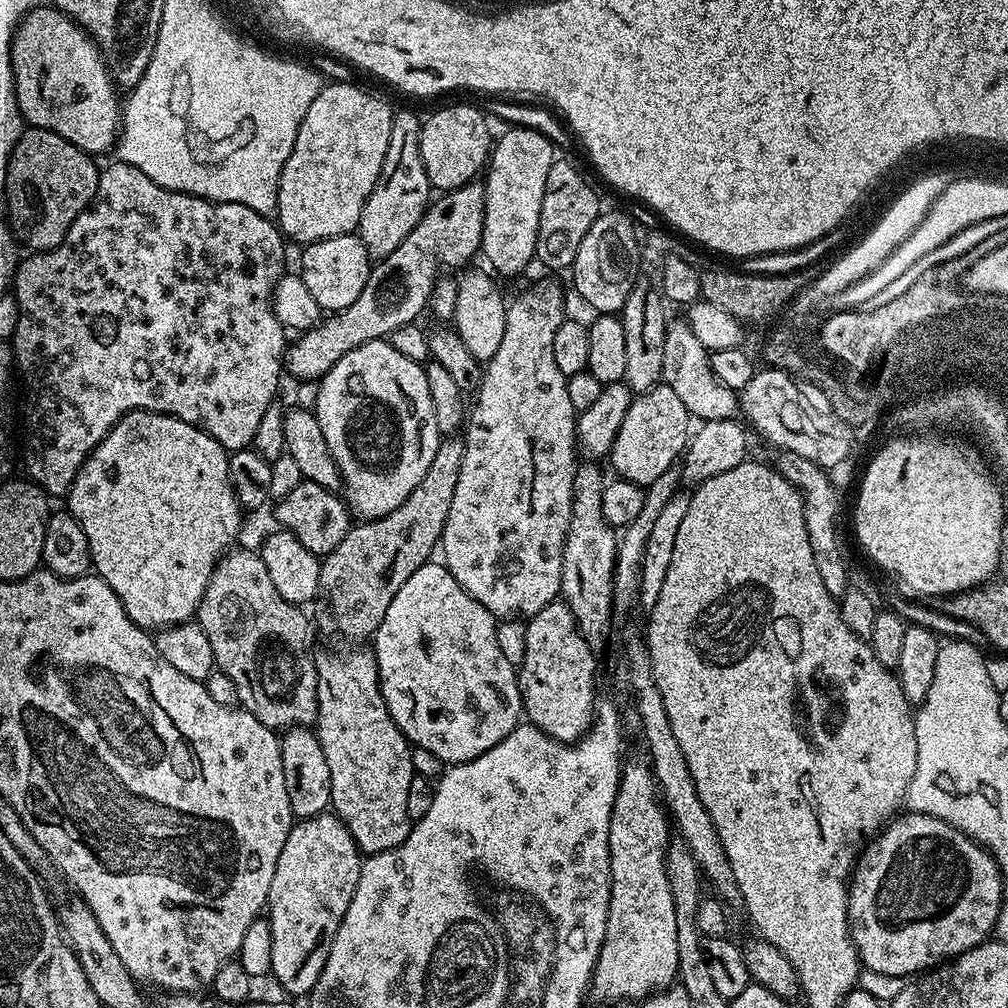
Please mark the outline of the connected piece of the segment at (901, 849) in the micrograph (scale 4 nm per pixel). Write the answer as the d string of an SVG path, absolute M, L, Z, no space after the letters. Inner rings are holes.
M900 814L895 817L894 822L879 833L878 838L871 841L870 846L865 847L862 855L857 859L855 869L850 877L848 886L848 928L856 942L856 953L860 956L864 968L878 970L878 974L890 974L891 976L913 975L912 968L928 970L937 962L948 962L953 959L954 954L966 951L973 944L983 944L986 938L991 937L994 932L994 921L1000 913L1002 897L1000 897L1000 867L996 865L990 853L985 852L966 834L959 832L957 828L951 828L943 824L933 816L922 816L919 814Z

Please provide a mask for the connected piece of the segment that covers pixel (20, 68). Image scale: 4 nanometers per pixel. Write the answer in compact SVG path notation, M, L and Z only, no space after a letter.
M37 6L24 13L12 33L12 77L21 117L31 127L50 130L66 142L89 154L104 152L113 147L122 127L122 104L116 101L117 85L91 36L55 6Z

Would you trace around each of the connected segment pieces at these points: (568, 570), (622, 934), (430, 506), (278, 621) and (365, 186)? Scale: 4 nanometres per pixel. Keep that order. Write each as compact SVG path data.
M584 462L577 467L574 478L574 498L570 530L566 534L566 546L562 550L562 582L560 596L574 614L582 638L594 654L608 644L614 617L614 589L612 579L616 569L617 529L602 514L602 490L606 476L600 473L601 465Z
M647 759L632 760L623 765L620 770L620 785L618 794L614 798L614 806L610 814L610 910L606 918L606 938L602 942L600 957L596 963L596 968L592 971L592 983L590 985L590 996L596 1000L642 1000L654 992L661 991L673 983L678 976L678 921L674 919L674 894L670 894L670 882L666 878L666 866L664 860L668 856L668 845L670 843L670 820L666 809L658 799L658 789L656 787L656 775L652 773L651 763Z
M460 438L441 439L438 454L434 454L434 462L430 462L430 470L426 470L426 478L389 516L381 520L365 520L349 527L346 538L334 546L329 556L323 557L319 570L319 590L313 603L314 624L320 631L328 628L328 612L332 615L332 624L344 636L375 637L382 618L386 618L386 610L390 610L390 602L394 602L394 594L402 590L402 585L414 570L433 559L432 551L437 551L440 535L444 533L446 518L450 514L450 502L454 502L454 486L458 486L458 474L462 470L462 454L464 441Z
M233 547L220 557L202 594L202 602L196 610L195 619L206 638L210 638L216 668L227 674L230 682L234 682L234 690L238 690L240 699L239 707L254 714L254 718L258 718L262 726L273 730L315 725L318 678L314 647L312 648L312 640L308 637L309 617L307 616L308 620L304 617L305 609L301 605L286 602L286 598L278 594L259 551L252 549L251 552L248 548L240 547Z
M325 83L321 87L318 98L314 98L310 110L306 110L306 118L302 118L302 126L298 126L294 150L290 150L286 166L282 166L278 227L289 241L297 240L297 245L303 246L359 229L360 208L366 206L368 192L374 190L376 175L382 170L384 151L390 146L393 115L394 108L382 97L356 84Z

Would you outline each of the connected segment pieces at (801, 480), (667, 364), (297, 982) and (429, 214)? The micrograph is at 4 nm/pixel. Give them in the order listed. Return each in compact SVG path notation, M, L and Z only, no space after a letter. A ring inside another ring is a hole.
M781 451L778 470L800 491L804 497L804 517L806 518L806 534L810 534L810 550L814 550L814 566L818 566L818 574L822 574L822 586L831 596L839 597L848 591L848 564L844 561L844 548L836 537L836 519L840 516L840 496L832 485L832 480L825 469L814 462L802 458L793 452Z
M687 319L672 320L666 330L664 349L662 350L662 380L674 394L678 394L682 406L686 406L689 417L696 416L700 422L708 420L731 420L738 412L738 396L714 374L712 361L707 348L698 342L694 330Z
M331 811L297 819L293 823L286 846L282 846L282 854L278 854L278 866L274 866L266 905L266 919L270 926L271 975L276 976L277 982L289 992L289 997L307 997L318 982L322 966L326 966L326 958L330 954L332 939L338 934L338 926L342 926L342 918L346 918L346 910L350 910L354 890L358 890L361 863L362 853L350 830L346 830L344 823Z
M479 179L471 180L452 192L437 195L429 203L424 217L402 238L402 246L394 254L377 259L371 265L366 286L357 300L346 310L333 312L323 322L301 332L296 341L287 345L283 367L300 382L316 382L332 369L334 362L350 350L371 340L391 337L398 326L415 324L428 308L428 299L435 280L445 270L463 269L472 255L480 252L484 225L484 185Z

